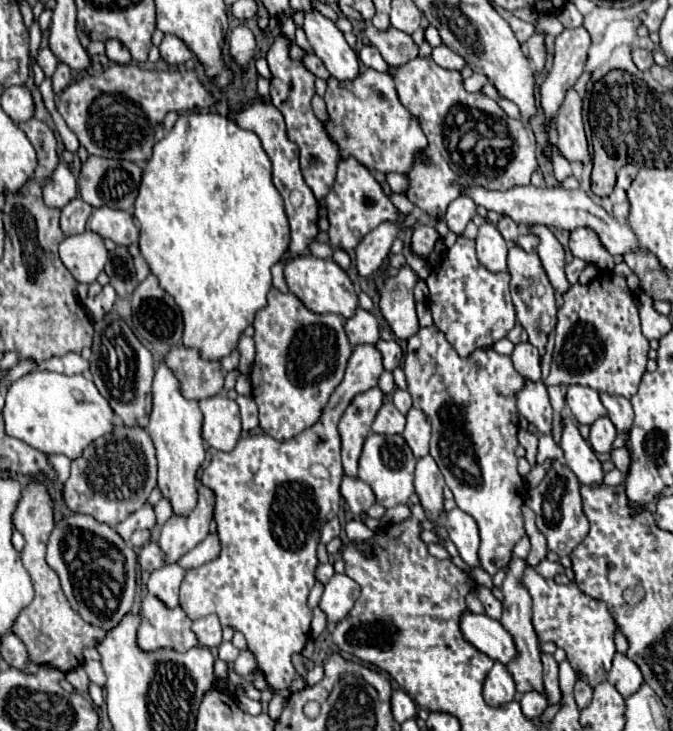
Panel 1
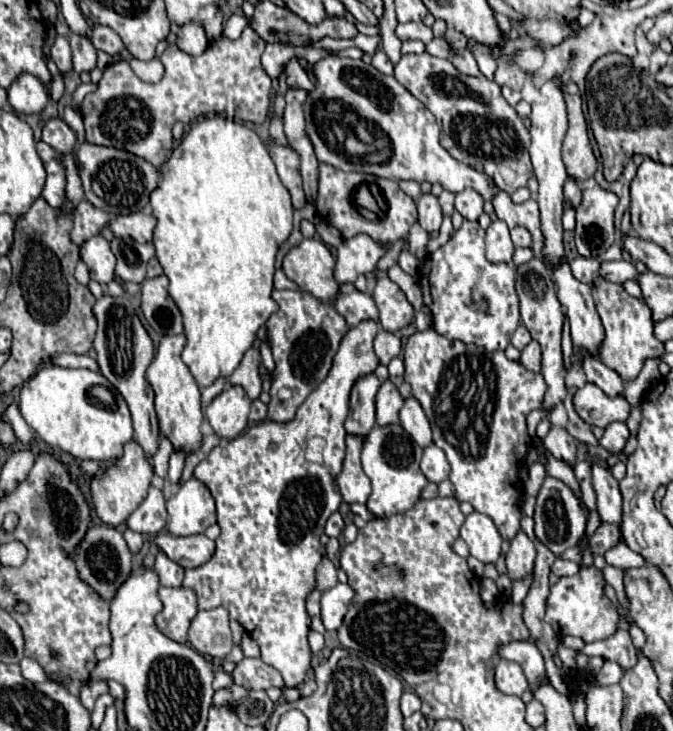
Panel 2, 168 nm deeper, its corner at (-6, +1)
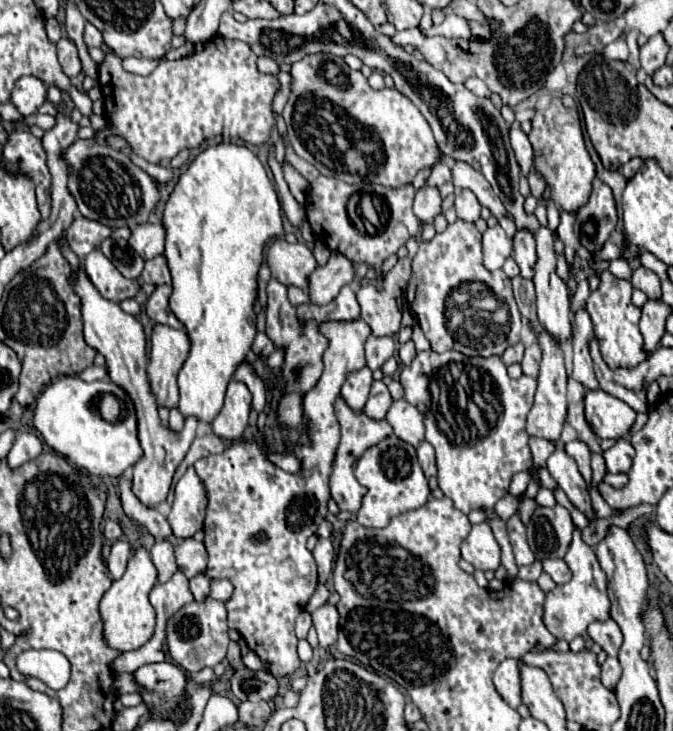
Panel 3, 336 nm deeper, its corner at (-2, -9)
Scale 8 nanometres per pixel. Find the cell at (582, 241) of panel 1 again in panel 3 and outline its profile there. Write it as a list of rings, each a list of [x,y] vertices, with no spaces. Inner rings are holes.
[[[596,182],[588,204],[584,204],[576,212],[574,232],[580,244],[586,246],[590,252],[602,248],[612,228],[616,228],[616,222],[618,222],[618,216],[616,216],[616,204],[614,204],[612,190],[608,184]]]

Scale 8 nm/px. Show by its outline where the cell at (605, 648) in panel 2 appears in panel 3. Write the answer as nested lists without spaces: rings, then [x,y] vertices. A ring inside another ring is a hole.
[[[596,620],[594,624],[590,624],[588,628],[588,636],[602,646],[602,650],[608,656],[618,656],[618,650],[622,646],[622,632],[618,628],[618,624],[614,624],[614,620]]]

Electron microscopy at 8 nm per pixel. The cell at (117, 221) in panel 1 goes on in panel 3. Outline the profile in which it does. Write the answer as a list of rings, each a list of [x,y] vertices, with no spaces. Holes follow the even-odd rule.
[[[140,224],[132,230],[128,242],[144,260],[152,260],[164,252],[164,228],[162,224]]]

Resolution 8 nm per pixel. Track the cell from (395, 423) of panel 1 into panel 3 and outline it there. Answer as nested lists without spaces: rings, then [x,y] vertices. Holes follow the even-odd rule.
[[[374,380],[368,402],[364,406],[364,412],[374,420],[382,420],[390,408],[390,404],[392,404],[392,396],[390,396],[386,384],[382,380]]]

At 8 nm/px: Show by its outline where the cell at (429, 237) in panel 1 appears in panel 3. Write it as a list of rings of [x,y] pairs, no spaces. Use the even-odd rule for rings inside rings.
[[[422,186],[414,198],[414,214],[422,224],[428,224],[436,214],[440,214],[440,204],[442,204],[442,198],[438,188]]]

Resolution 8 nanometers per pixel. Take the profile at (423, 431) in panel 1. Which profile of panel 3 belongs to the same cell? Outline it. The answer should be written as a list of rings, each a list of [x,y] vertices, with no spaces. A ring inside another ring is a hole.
[[[404,398],[392,402],[390,410],[386,412],[386,420],[394,428],[396,436],[402,438],[404,442],[418,446],[424,440],[422,414],[418,412],[416,406],[408,404]]]

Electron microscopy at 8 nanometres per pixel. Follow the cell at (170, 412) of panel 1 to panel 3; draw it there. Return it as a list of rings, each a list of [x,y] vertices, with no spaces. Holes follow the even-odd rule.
[[[156,324],[152,330],[152,346],[148,360],[148,376],[158,406],[174,408],[178,404],[176,376],[190,352],[186,330]]]

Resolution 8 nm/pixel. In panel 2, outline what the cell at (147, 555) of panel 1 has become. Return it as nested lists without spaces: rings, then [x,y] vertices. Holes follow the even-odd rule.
[[[158,534],[154,536],[152,544],[162,550],[170,560],[178,562],[182,568],[198,568],[206,564],[214,556],[214,542],[206,538],[204,534],[200,536],[170,536],[170,534]]]

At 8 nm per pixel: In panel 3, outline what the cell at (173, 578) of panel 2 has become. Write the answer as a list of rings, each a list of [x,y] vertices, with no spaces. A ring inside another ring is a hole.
[[[156,540],[156,544],[150,548],[152,562],[158,570],[158,580],[166,582],[172,578],[172,574],[178,570],[178,564],[174,560],[174,544],[168,540]]]

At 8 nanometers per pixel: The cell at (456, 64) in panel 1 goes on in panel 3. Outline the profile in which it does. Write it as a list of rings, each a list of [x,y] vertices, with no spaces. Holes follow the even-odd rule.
[[[468,78],[466,80],[466,88],[468,90],[472,90],[476,96],[480,96],[480,98],[488,98],[492,92],[490,92],[490,88],[480,80],[480,78]]]

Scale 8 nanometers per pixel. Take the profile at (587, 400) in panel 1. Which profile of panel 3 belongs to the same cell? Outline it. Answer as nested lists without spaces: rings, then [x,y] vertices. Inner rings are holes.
[[[590,390],[586,394],[586,420],[598,438],[628,438],[636,420],[636,412],[616,396],[604,390]]]

